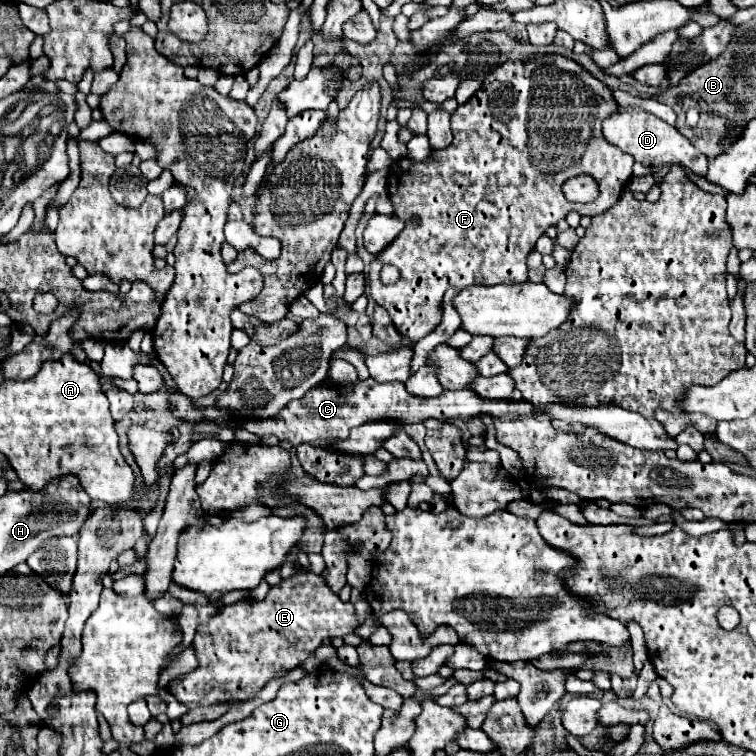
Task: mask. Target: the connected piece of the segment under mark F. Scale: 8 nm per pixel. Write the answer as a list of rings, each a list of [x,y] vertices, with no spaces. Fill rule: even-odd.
[[[537,55],[529,61],[507,61],[499,65],[485,77],[481,89],[451,115],[453,143],[447,149],[431,151],[421,163],[399,159],[391,165],[387,193],[405,229],[395,243],[371,263],[369,279],[371,297],[377,305],[387,309],[403,337],[419,341],[439,325],[441,299],[447,287],[465,289],[469,285],[523,283],[527,279],[527,255],[549,227],[565,219],[569,211],[595,217],[619,201],[631,179],[633,157],[627,157],[621,149],[615,149],[615,145],[607,145],[601,133],[603,119],[615,113],[617,105],[613,99],[597,95],[605,91],[605,95],[609,95],[611,91],[587,71],[577,75],[575,65],[575,61],[561,55]],[[577,175],[589,175],[597,181],[599,197],[595,201],[569,203],[565,199],[561,185]],[[413,217],[419,217],[419,225],[411,225]],[[385,263],[395,265],[401,273],[395,285],[385,285],[379,277],[381,265]]]

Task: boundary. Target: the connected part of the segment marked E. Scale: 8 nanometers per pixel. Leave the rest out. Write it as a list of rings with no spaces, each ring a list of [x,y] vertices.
[[[305,571],[295,573],[289,579],[281,581],[279,585],[271,587],[269,595],[263,601],[255,601],[255,599],[237,601],[235,605],[223,607],[223,613],[217,611],[205,625],[199,625],[193,639],[193,649],[199,665],[195,671],[171,679],[171,693],[189,709],[217,705],[217,703],[239,705],[245,699],[253,697],[269,679],[273,679],[275,673],[283,669],[289,671],[301,665],[307,657],[313,655],[313,651],[323,643],[323,639],[343,637],[347,633],[353,633],[357,625],[359,623],[353,605],[343,603],[335,593],[331,593],[331,589],[327,589],[321,575],[305,573]]]

